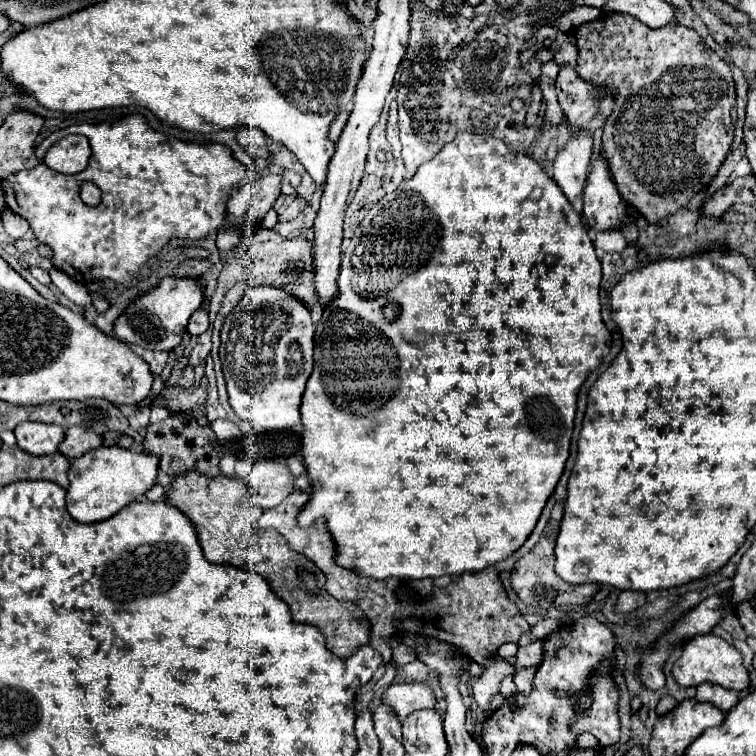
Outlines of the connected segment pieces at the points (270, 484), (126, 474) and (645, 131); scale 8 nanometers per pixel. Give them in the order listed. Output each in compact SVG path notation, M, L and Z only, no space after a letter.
M280 460L254 464L246 482L252 490L256 490L252 502L264 510L280 504L280 500L284 500L284 496L288 496L288 492L294 488L294 476Z
M100 446L70 464L68 480L70 488L66 492L68 512L76 522L92 524L108 520L118 514L124 506L134 500L144 498L144 494L156 484L158 460L152 454L132 452L120 446Z
M610 12L594 22L576 26L574 38L578 46L578 76L614 94L614 110L604 124L600 156L606 160L622 200L636 208L650 224L656 224L686 206L702 192L702 186L710 186L730 154L734 142L734 124L730 134L730 118L736 104L732 72L702 42L696 30L680 24L652 30L634 16Z

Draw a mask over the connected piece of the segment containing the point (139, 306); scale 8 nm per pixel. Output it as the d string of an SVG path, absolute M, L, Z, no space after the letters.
M164 278L154 290L142 294L124 310L124 314L114 324L114 334L124 342L138 344L148 350L174 350L182 342L188 318L200 308L202 296L202 284L196 280Z

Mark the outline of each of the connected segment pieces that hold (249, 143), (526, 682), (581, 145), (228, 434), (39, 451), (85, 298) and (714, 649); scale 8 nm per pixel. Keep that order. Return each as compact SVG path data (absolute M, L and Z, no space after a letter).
M238 128L238 140L240 140L242 148L250 156L258 156L258 158L266 158L268 156L264 132L260 132L256 128Z
M524 668L520 670L516 676L514 676L514 684L516 684L516 690L524 696L528 696L534 688L534 676L536 676L536 670L534 668Z
M576 134L566 142L564 150L554 160L552 178L572 204L582 196L582 190L586 186L590 152L592 134Z
M214 420L214 422L210 422L210 428L218 436L218 440L230 440L230 438L238 436L238 426L230 420Z
M24 422L16 430L18 446L34 456L46 456L58 452L60 442L66 436L66 430L58 424L42 424L42 422Z
M50 270L50 278L52 282L58 286L58 290L68 298L72 300L74 304L78 304L80 308L86 308L92 304L92 298L90 298L90 292L86 286L74 282L70 276L62 274L60 270Z
M698 634L684 644L682 656L672 666L672 678L680 686L698 686L702 682L714 682L738 692L748 688L748 670L742 666L742 654L732 644L714 634Z

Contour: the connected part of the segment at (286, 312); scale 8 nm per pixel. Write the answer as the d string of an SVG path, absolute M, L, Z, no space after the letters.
M254 286L248 288L240 304L226 316L222 326L222 346L220 360L228 386L232 410L246 422L252 424L256 432L276 432L276 430L303 431L300 416L300 402L306 380L312 372L312 350L314 350L314 324L310 310L304 308L294 296L288 296L282 288Z

